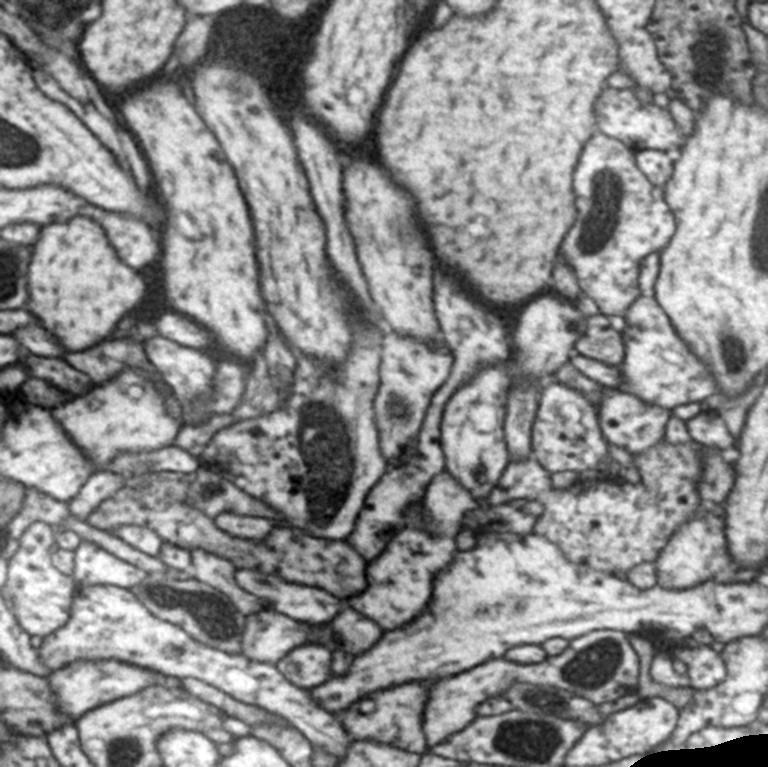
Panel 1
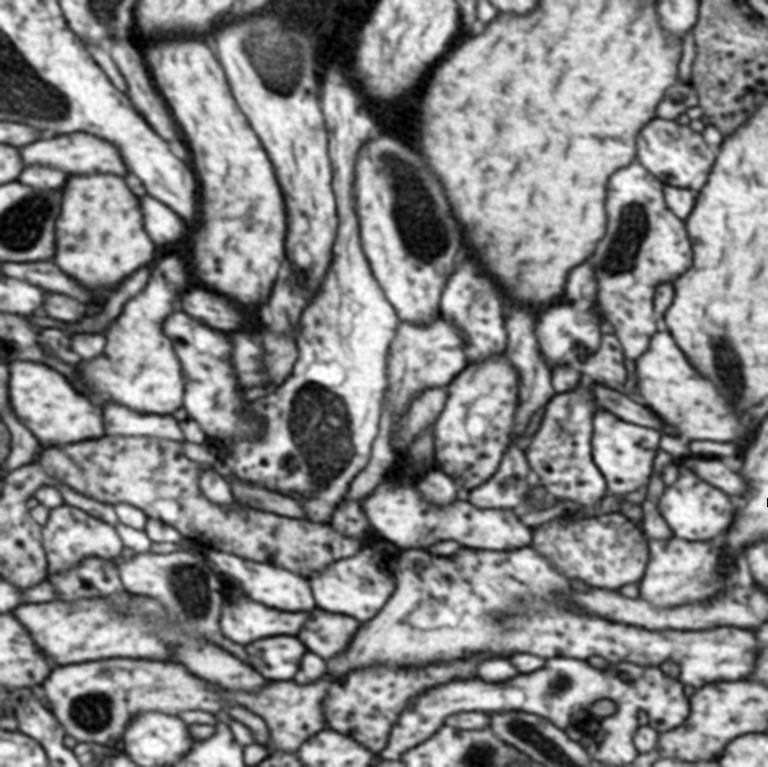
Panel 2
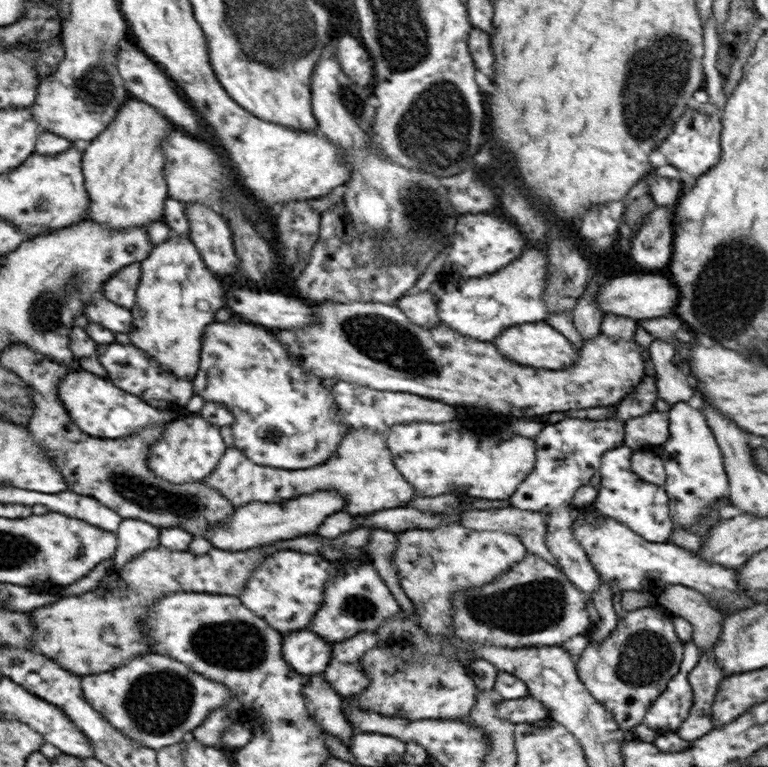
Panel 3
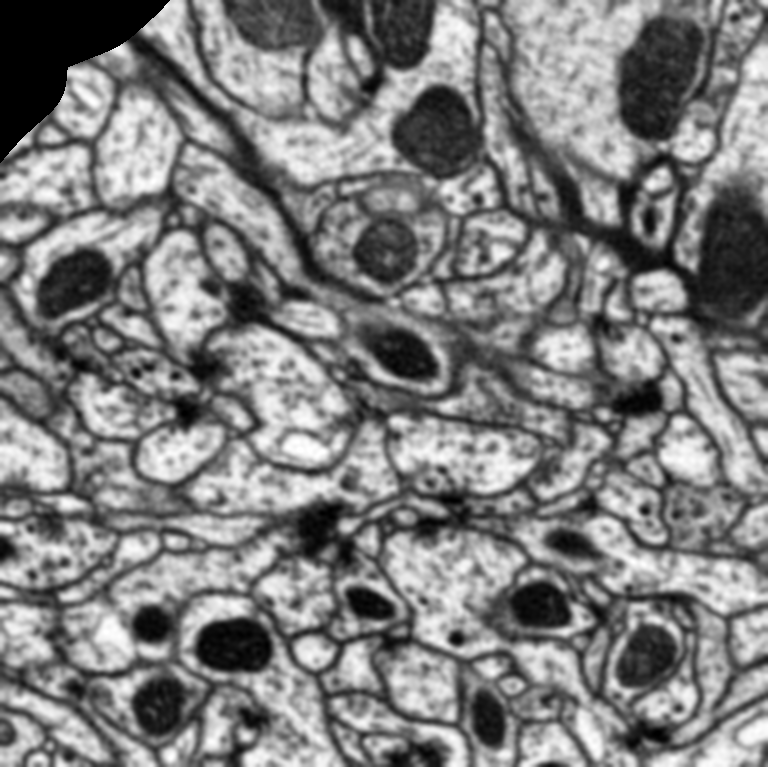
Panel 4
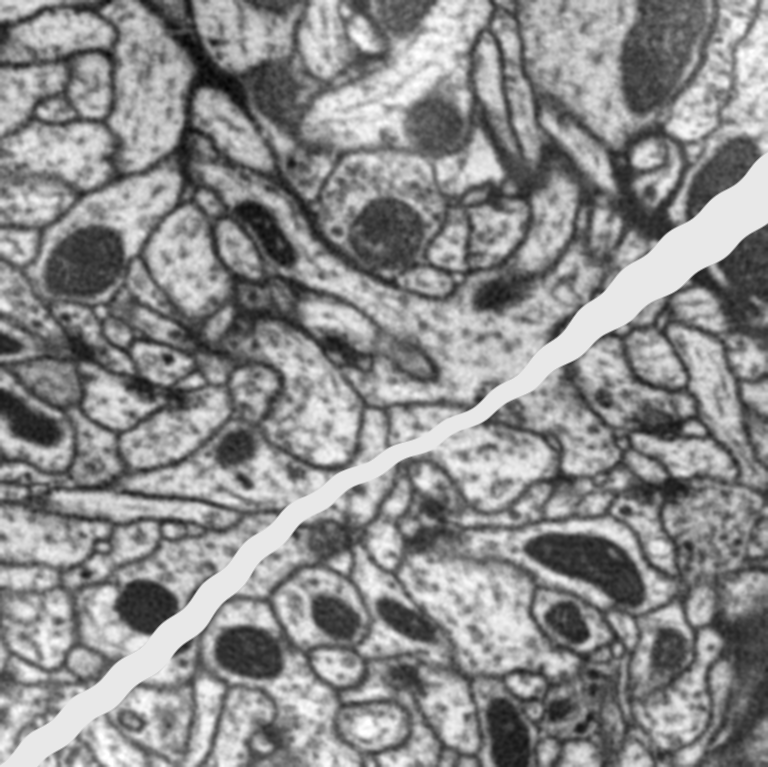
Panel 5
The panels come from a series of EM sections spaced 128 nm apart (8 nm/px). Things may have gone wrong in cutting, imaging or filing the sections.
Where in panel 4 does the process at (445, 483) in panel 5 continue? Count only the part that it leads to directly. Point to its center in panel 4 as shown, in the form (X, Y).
(521, 500)

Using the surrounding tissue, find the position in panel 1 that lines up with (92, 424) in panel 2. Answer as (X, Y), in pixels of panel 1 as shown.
(99, 461)

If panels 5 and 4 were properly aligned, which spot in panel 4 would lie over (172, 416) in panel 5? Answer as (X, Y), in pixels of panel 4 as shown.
(174, 429)

